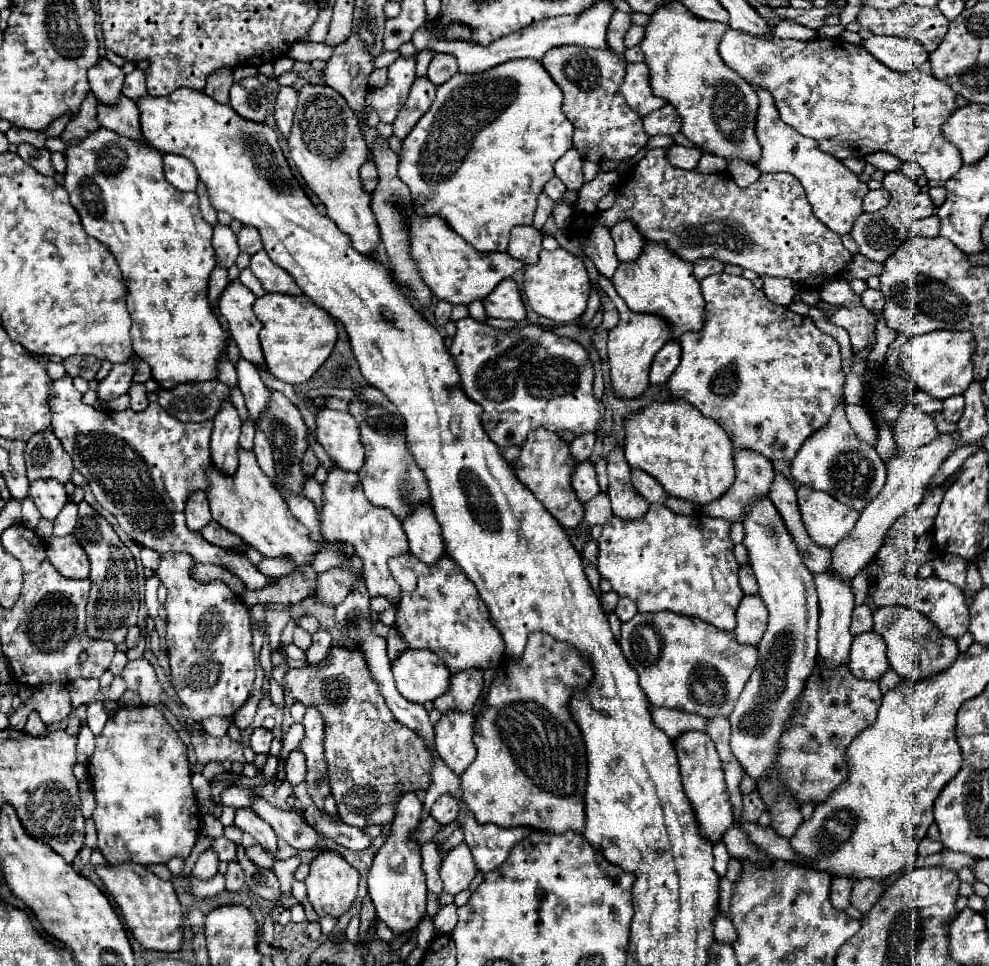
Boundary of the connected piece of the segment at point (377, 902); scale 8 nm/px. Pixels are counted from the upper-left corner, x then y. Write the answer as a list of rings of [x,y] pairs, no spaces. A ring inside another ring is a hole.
[[[413,791],[405,793],[401,797],[401,801],[397,803],[395,819],[391,823],[391,831],[389,831],[385,843],[381,845],[381,849],[375,853],[371,869],[369,869],[369,877],[367,877],[369,895],[373,899],[377,917],[379,917],[379,921],[387,923],[395,931],[395,935],[411,931],[425,913],[427,885],[425,885],[425,877],[423,877],[423,869],[421,869],[423,857],[419,857],[421,843],[411,839],[411,833],[421,823],[421,811],[423,811],[421,801],[417,799],[417,795]]]

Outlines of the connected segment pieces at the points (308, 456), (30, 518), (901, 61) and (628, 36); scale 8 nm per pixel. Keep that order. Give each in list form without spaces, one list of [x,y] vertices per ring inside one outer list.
[[[309,449],[305,455],[303,455],[303,461],[301,461],[301,467],[303,467],[303,473],[307,475],[313,475],[315,473],[315,467],[319,465],[319,459],[313,455],[313,451]]]
[[[25,497],[25,499],[23,499],[23,519],[21,519],[21,523],[23,523],[27,529],[35,529],[37,523],[39,523],[39,519],[41,519],[39,509],[35,507],[35,503],[33,503],[29,497]]]
[[[871,35],[869,39],[861,41],[861,47],[865,47],[877,61],[899,73],[917,71],[929,59],[929,53],[919,41],[905,37]]]
[[[631,25],[625,33],[625,47],[633,47],[633,45],[639,45],[641,39],[645,35],[645,29],[641,25]]]

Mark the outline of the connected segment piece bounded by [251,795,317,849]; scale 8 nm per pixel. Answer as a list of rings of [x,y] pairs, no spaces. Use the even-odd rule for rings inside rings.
[[[251,797],[251,811],[255,811],[263,821],[267,821],[275,835],[295,849],[313,849],[317,847],[315,829],[305,823],[303,815],[297,811],[283,811],[267,803],[263,797]]]

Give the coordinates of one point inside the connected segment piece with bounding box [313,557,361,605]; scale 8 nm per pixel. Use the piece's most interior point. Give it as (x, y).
(334, 585)

